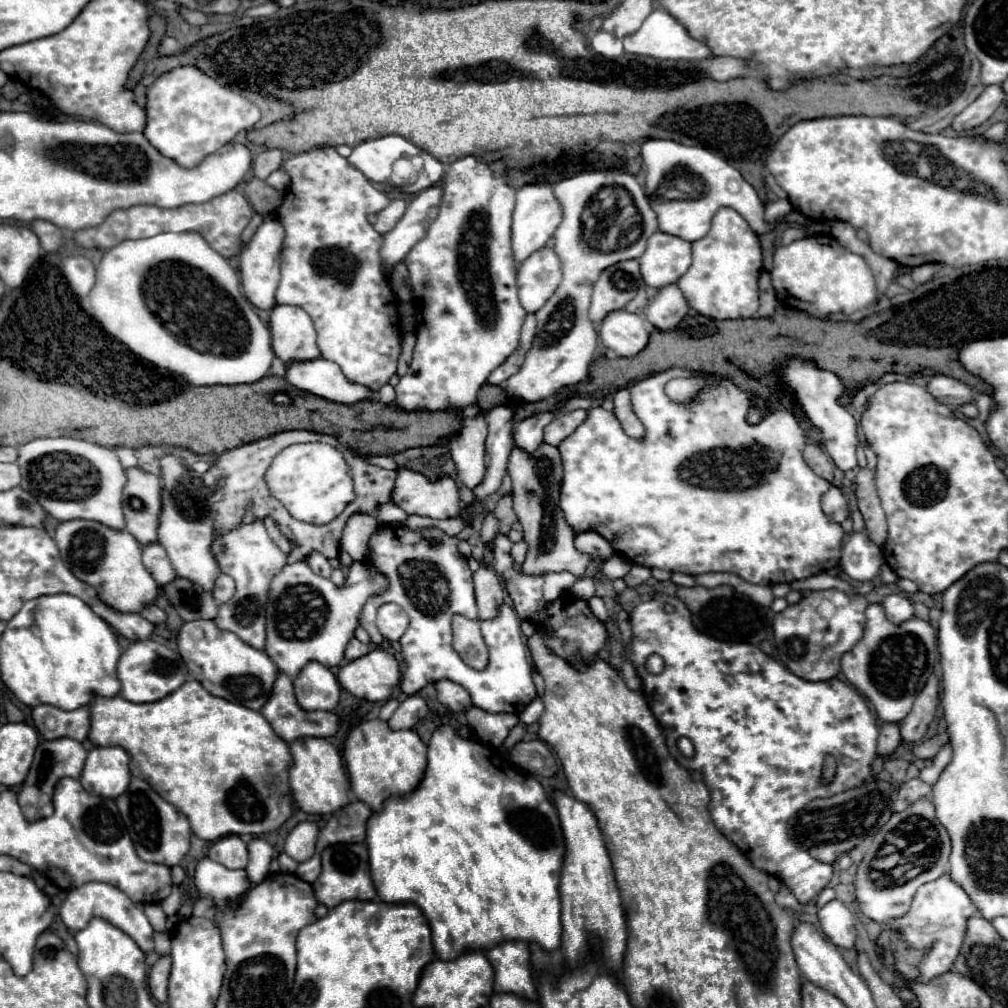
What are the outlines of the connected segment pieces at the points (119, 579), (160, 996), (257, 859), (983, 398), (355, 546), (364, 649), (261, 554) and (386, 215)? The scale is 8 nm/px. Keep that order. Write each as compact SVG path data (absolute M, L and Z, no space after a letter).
M64 521L58 525L54 539L56 539L56 545L60 549L60 555L66 563L66 567L80 581L94 587L98 591L98 597L102 599L102 603L108 605L110 609L120 611L120 613L140 613L146 605L156 603L160 589L154 583L152 575L142 565L142 547L128 531L114 531L114 529L108 529L96 521Z
M162 955L150 969L150 975L148 975L148 987L150 987L150 993L154 995L154 999L158 1001L166 1001L168 993L168 975L170 975L170 967L172 967L172 957L170 955Z
M252 839L248 843L248 851L250 851L250 861L248 861L246 873L248 873L250 883L258 885L270 873L270 861L272 861L274 851L272 851L270 843L264 841L264 839Z
M976 393L976 397L974 397L974 405L978 407L978 419L984 421L984 419L988 417L990 409L992 409L992 399L990 399L990 395Z
M356 515L348 519L344 527L340 547L346 551L354 561L364 561L370 557L370 537L382 527L382 523L372 515Z
M352 639L352 641L346 645L344 657L346 657L348 661L354 661L354 659L366 655L366 653L370 653L370 645L364 645L364 643L360 643L358 639Z
M262 521L240 525L232 533L220 535L212 543L212 551L220 561L222 573L230 575L236 581L234 597L218 609L218 617L214 619L216 627L236 633L244 643L252 645L254 649L264 649L264 603L268 599L268 587L272 577L286 565L286 553L282 553L272 543Z
M390 201L390 205L386 209L382 209L380 213L376 213L376 223L374 229L378 233L386 233L388 229L392 229L392 225L396 225L396 221L404 215L406 203L404 201Z

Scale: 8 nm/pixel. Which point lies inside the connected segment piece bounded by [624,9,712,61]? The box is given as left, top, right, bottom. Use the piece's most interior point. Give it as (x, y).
(663, 37)

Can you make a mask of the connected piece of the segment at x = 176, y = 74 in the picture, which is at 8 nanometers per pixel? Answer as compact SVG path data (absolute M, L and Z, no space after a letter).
M178 67L158 77L148 89L146 115L148 115L148 123L146 123L144 135L148 137L148 141L156 145L160 153L164 153L166 157L172 157L178 165L184 165L184 167L198 165L206 155L220 149L220 145L226 145L228 141L232 141L236 133L248 131L260 121L260 109L252 101L234 93L230 87L216 83L212 77L208 77L196 67Z

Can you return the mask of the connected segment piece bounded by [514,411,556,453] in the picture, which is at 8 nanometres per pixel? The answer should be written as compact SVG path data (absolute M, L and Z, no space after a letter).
M546 411L546 413L536 413L530 415L526 419L522 419L516 425L516 433L514 433L514 443L520 445L522 449L528 449L528 453L536 451L540 447L540 443L544 441L544 427L556 417L556 413Z

